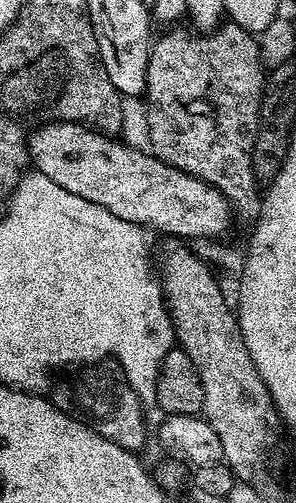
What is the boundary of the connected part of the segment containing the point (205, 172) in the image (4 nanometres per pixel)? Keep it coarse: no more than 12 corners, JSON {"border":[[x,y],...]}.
{"border":[[259,39],[149,46],[150,153],[259,217]]}

